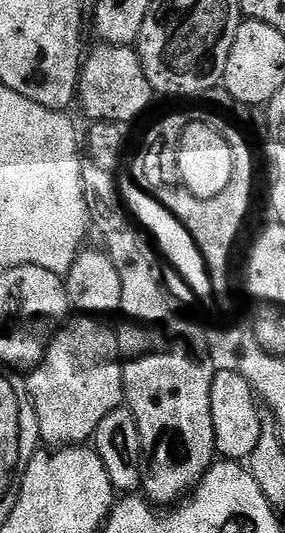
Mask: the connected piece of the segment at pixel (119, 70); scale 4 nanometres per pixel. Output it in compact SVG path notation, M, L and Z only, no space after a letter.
M97 44L92 54L83 58L80 66L78 105L84 108L89 122L115 121L129 123L148 109L154 98L152 84L146 79L140 55L127 45Z

